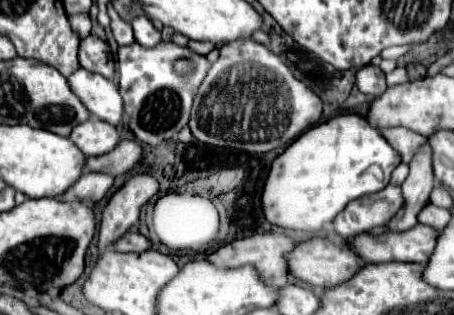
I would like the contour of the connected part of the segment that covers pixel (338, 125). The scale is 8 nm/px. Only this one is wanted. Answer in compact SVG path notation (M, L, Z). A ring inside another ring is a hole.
M358 114L334 116L306 130L272 162L262 192L264 216L270 224L280 228L318 232L326 222L332 222L348 202L382 190L398 164L400 154L366 118ZM372 164L382 168L382 180L364 176Z

